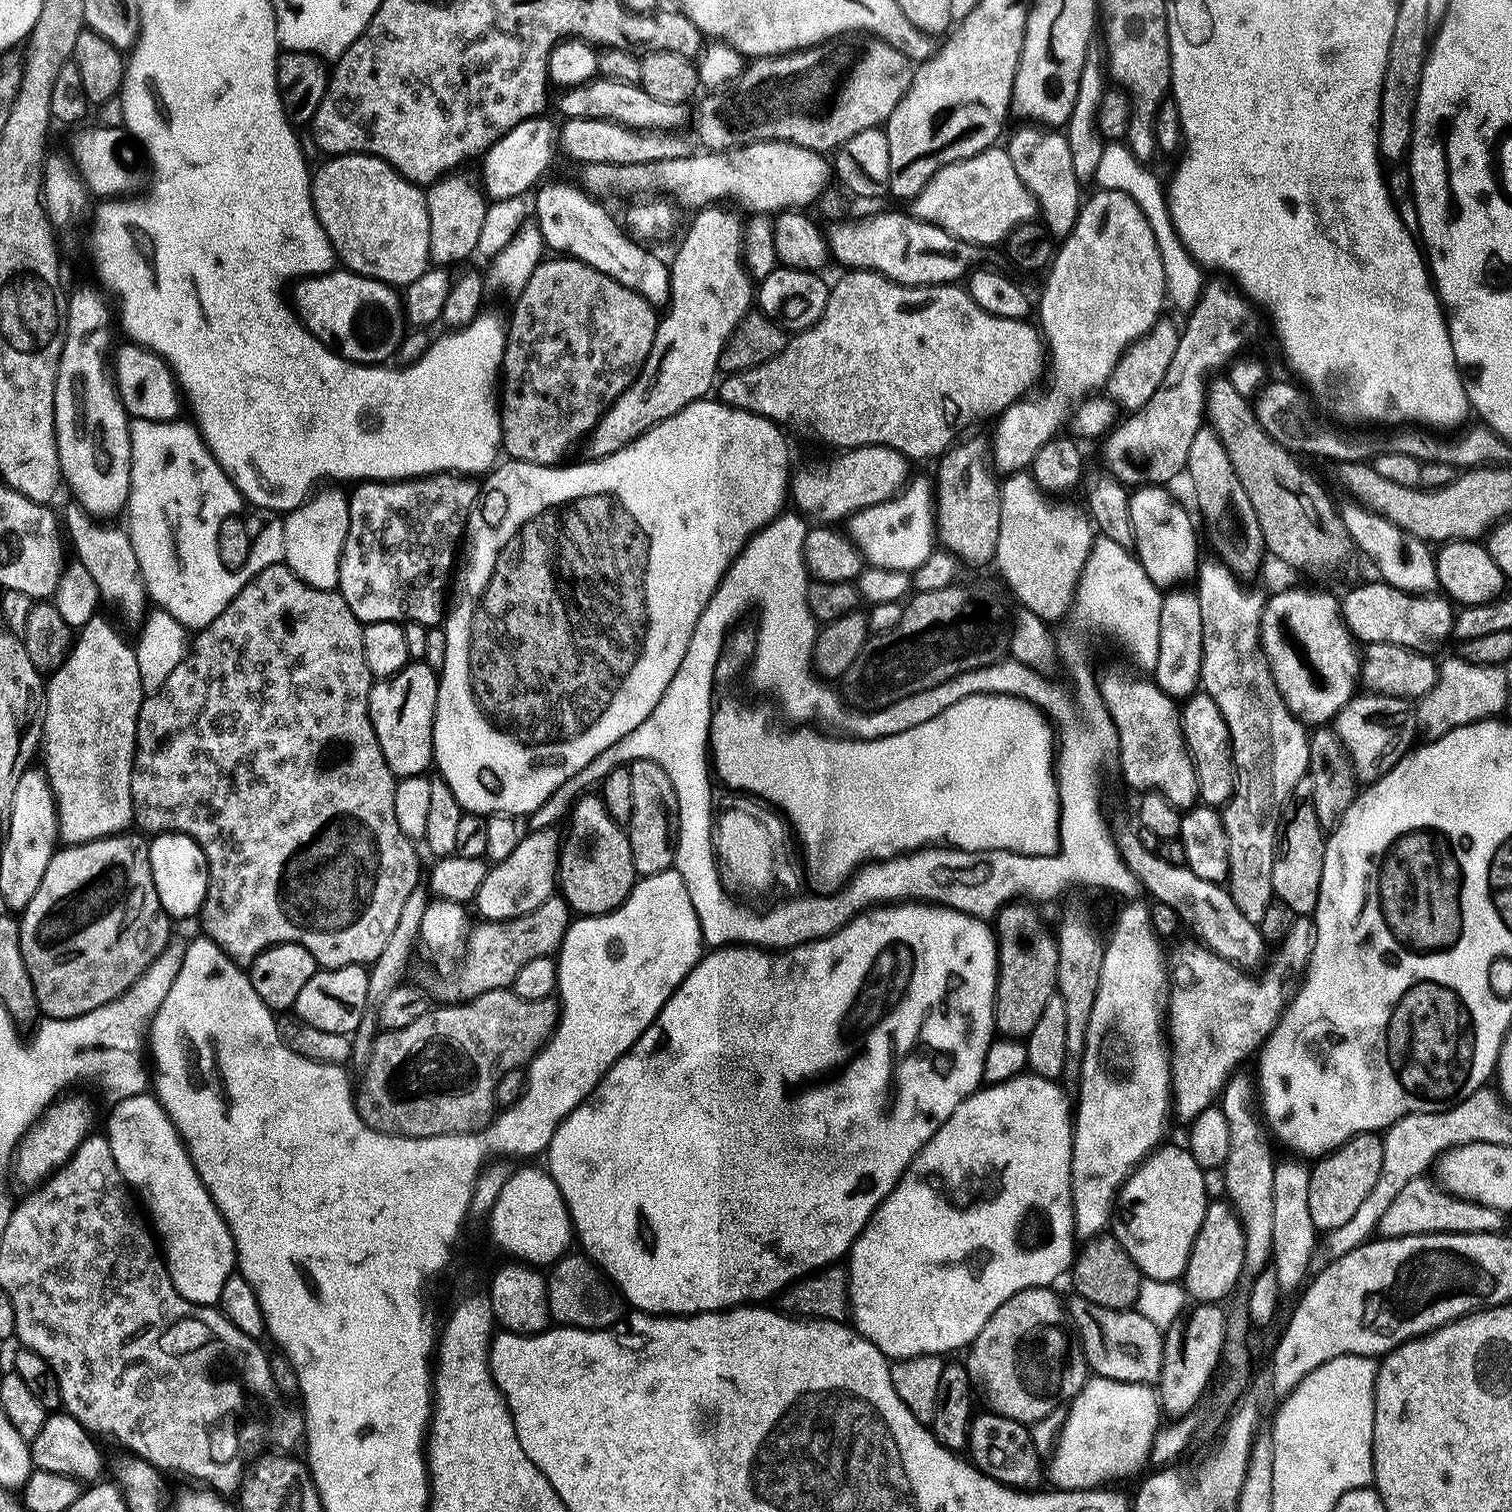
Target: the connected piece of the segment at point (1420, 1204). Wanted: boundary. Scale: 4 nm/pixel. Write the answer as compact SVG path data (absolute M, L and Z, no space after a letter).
M1421 1178L1410 1182L1410 1186L1406 1186L1406 1190L1398 1194L1398 1198L1394 1198L1394 1203L1391 1204L1390 1210L1386 1210L1378 1229L1383 1239L1393 1240L1411 1236L1469 1236L1487 1232L1500 1234L1505 1231L1505 1213L1494 1210L1490 1206L1475 1204L1473 1200L1454 1196L1429 1180Z

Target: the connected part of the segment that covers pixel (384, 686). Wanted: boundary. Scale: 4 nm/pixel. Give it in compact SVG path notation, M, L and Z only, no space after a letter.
M412 662L397 676L373 683L370 718L378 734L390 770L398 778L421 776L434 764L434 722L438 706L440 678L428 662Z

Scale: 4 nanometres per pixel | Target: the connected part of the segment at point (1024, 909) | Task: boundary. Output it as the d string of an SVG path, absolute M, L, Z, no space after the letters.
M1013 902L1006 907L1000 909L994 920L994 931L998 937L1000 945L1000 977L998 978L998 986L996 987L996 1031L1003 1039L1006 1040L1022 1040L1027 1041L1030 1034L1034 1034L1035 1028L1038 1026L1042 1013L1046 1010L1046 1006L1050 1003L1050 998L1058 995L1058 960L1060 958L1060 942L1055 931L1048 929L1046 921L1040 917L1039 907L1033 906L1028 902Z

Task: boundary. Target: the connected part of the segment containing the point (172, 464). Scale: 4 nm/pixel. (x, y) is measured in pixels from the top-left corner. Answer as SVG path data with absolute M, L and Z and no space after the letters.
M132 420L130 431L132 489L126 509L126 531L137 552L141 576L155 605L173 616L189 633L199 634L211 626L240 593L241 577L222 562L216 543L222 522L235 517L239 513L236 511L245 507L246 501L213 457L203 437L195 431L192 433L184 422L159 424L149 420Z

